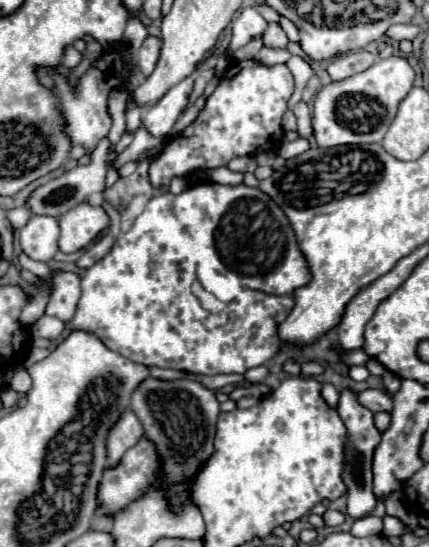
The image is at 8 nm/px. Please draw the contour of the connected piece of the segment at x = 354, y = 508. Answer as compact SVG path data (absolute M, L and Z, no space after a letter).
M344 390L338 402L338 416L346 426L346 446L344 446L344 470L342 480L346 484L346 498L348 498L348 514L352 518L364 518L376 506L376 496L372 492L372 458L374 450L380 444L380 432L374 424L374 414L356 402L356 394Z

